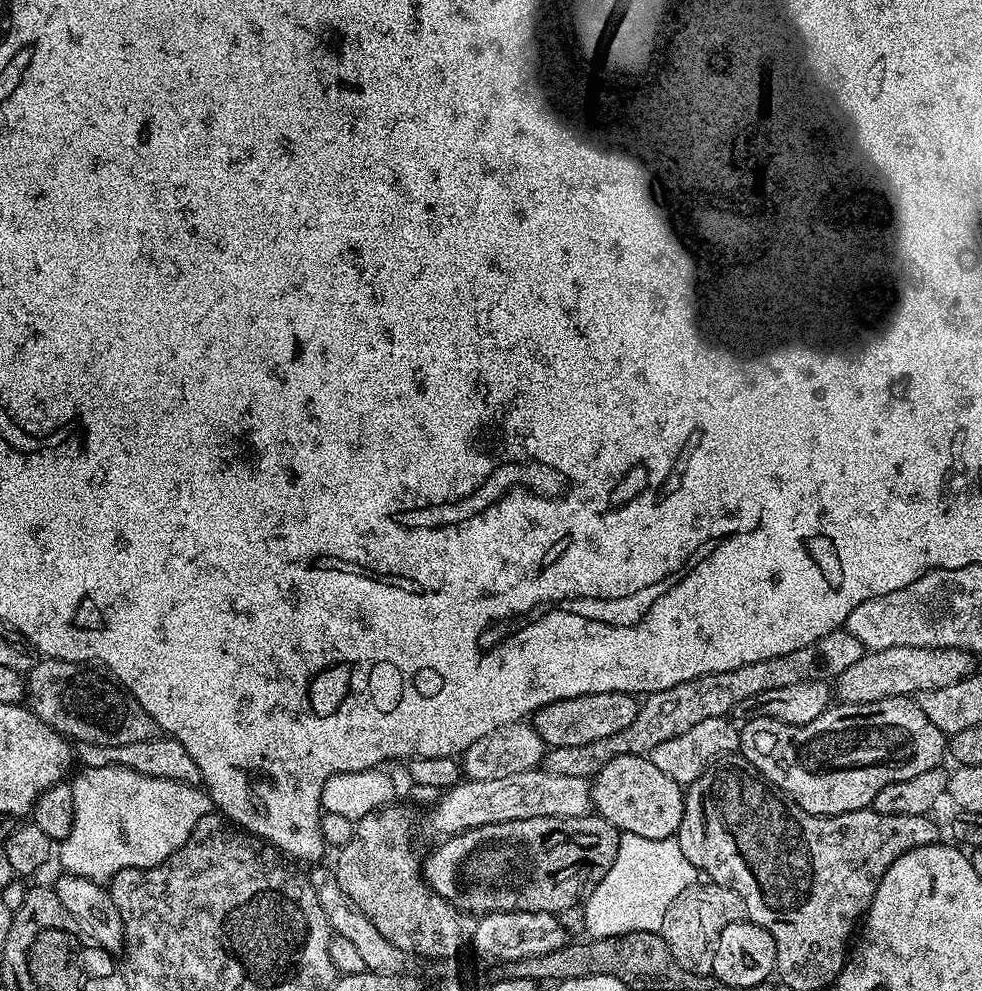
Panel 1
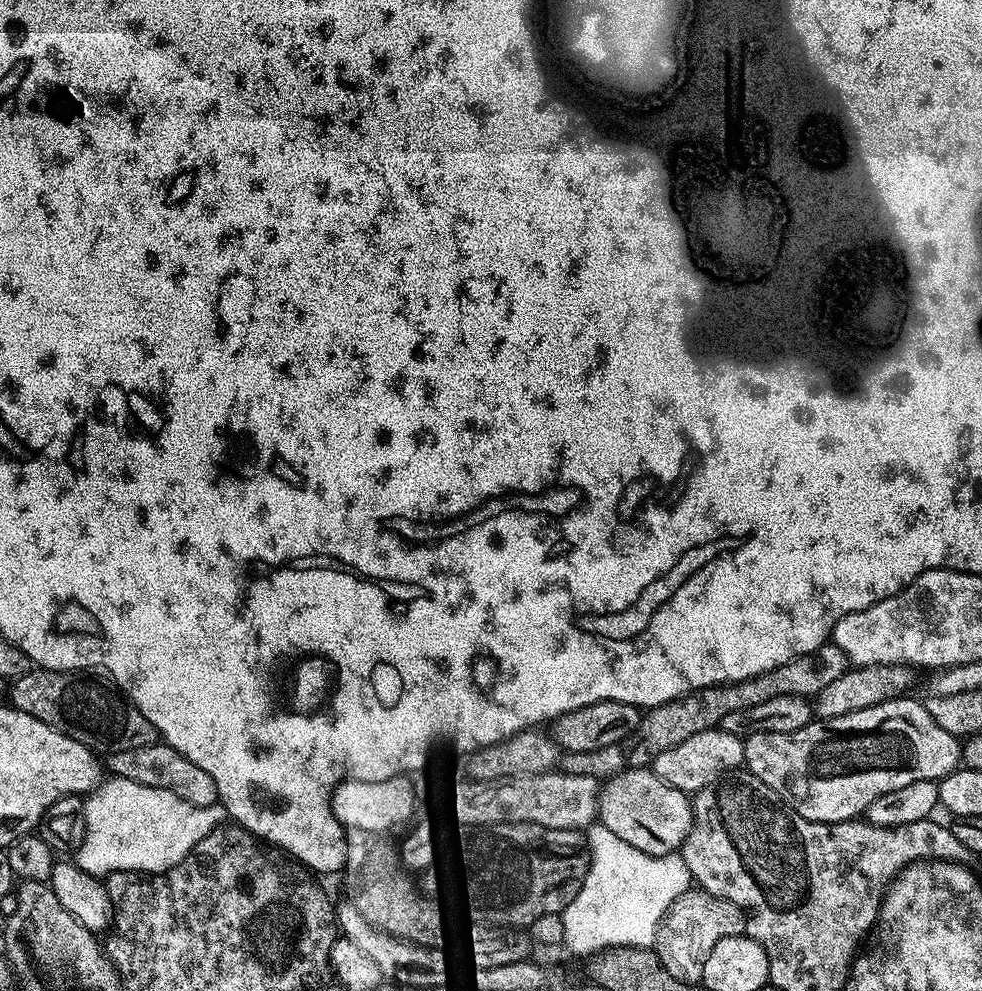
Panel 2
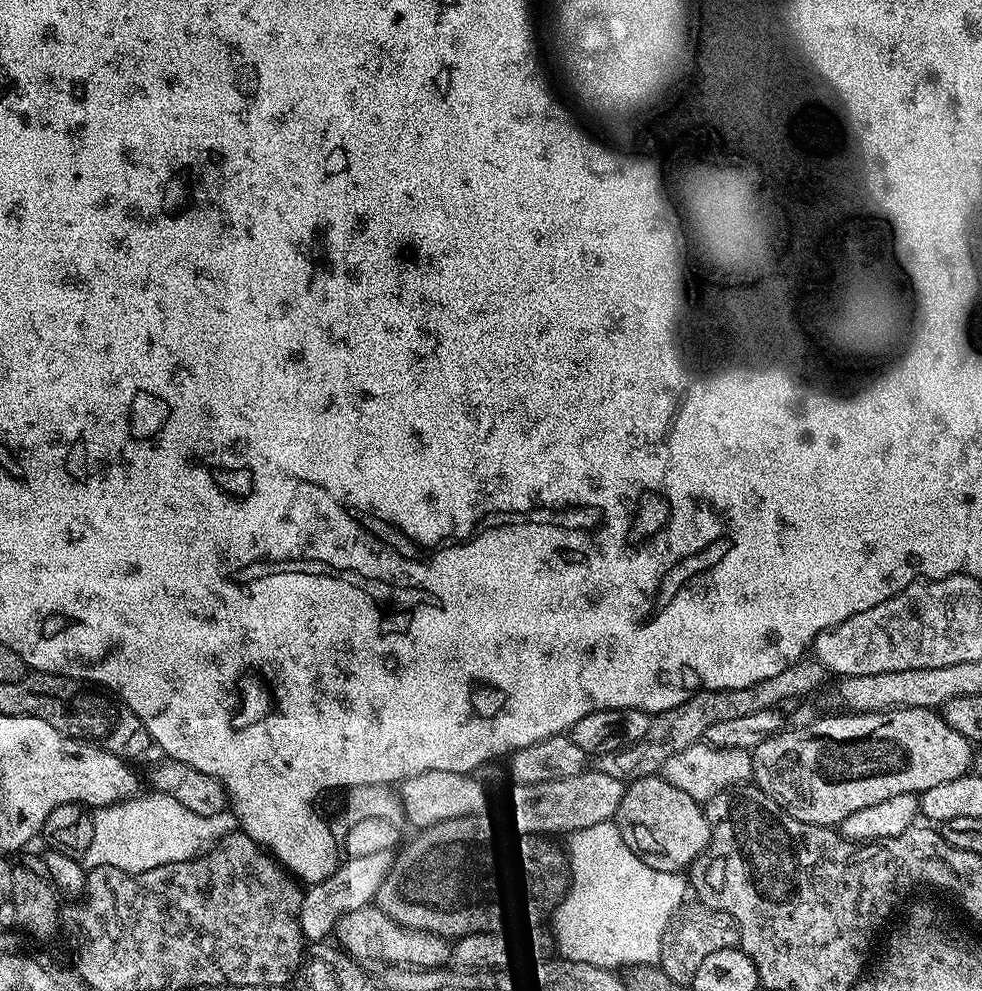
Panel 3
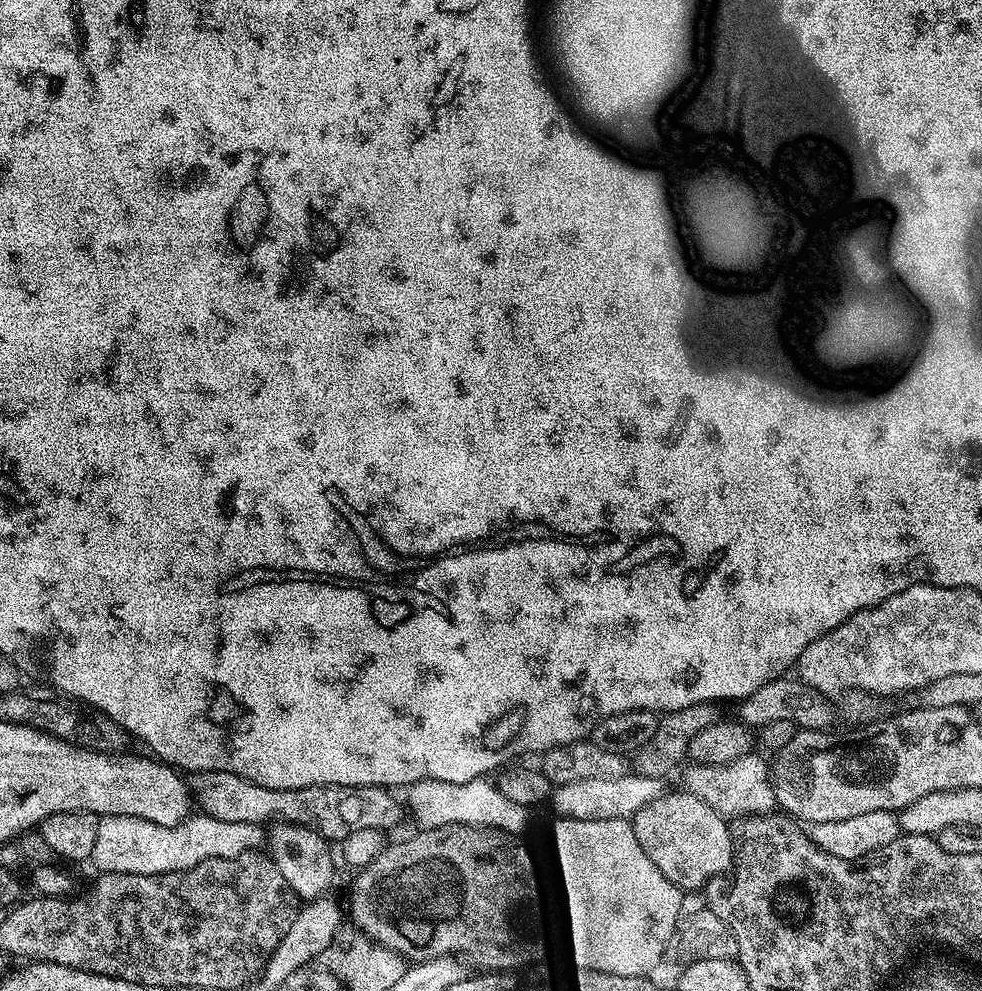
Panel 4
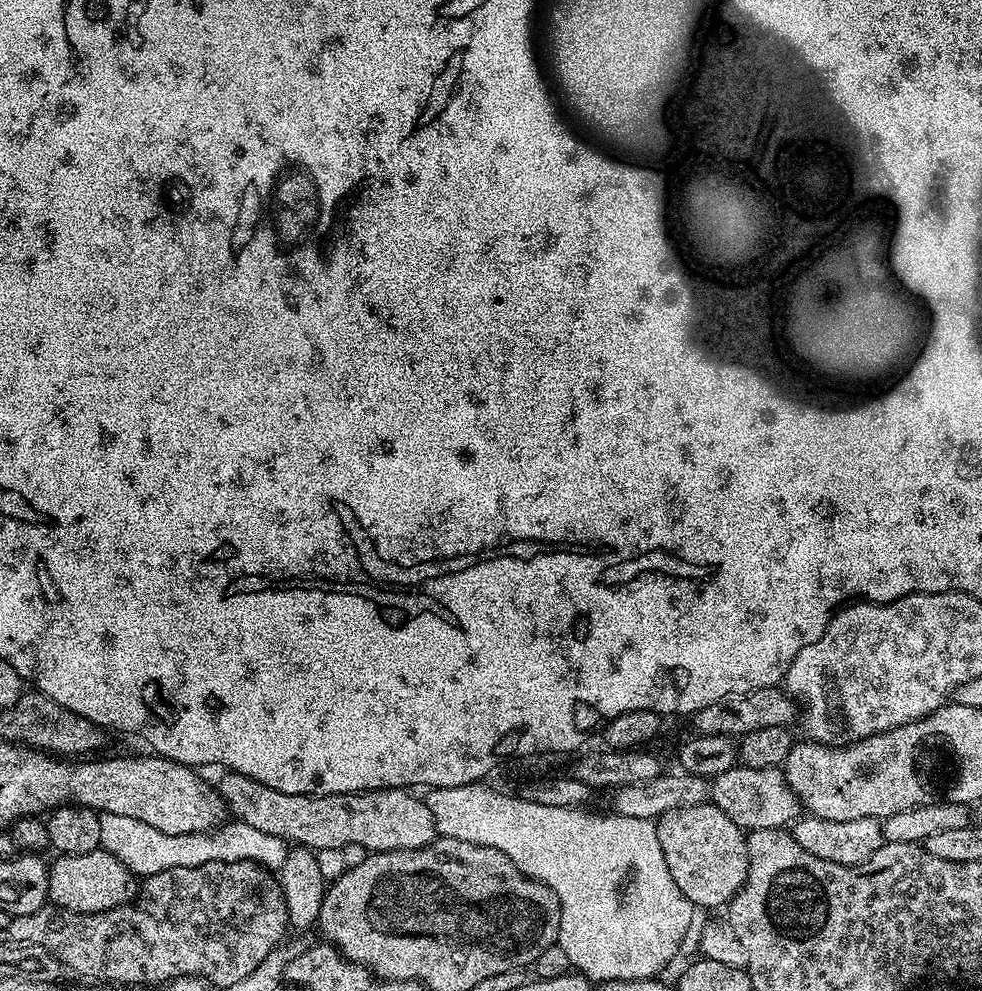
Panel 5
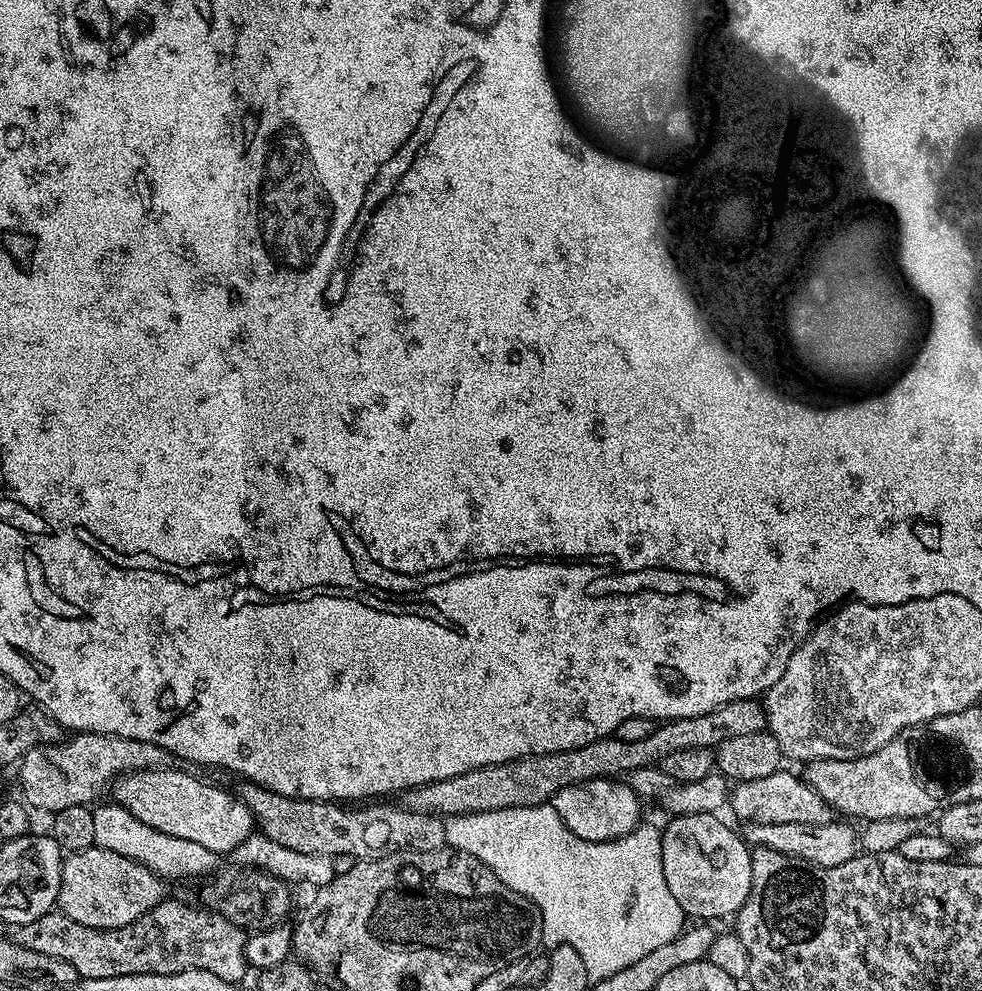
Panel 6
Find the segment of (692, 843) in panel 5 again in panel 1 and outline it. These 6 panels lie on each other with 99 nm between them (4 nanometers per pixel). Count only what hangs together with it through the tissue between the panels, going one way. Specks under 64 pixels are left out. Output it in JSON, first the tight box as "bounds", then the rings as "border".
{"bounds":[590,755,685,840],"border":[[[647,755],[609,756],[593,776],[596,776],[590,780],[593,809],[614,827],[631,829],[633,835],[656,840],[668,840],[680,832],[685,793],[677,781],[662,774]]]}

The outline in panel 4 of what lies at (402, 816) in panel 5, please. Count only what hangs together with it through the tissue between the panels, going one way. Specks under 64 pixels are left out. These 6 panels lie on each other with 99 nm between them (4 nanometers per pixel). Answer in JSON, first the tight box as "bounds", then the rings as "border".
{"bounds":[186,772,400,842],"border":[[[189,772],[186,776],[186,783],[188,786],[188,791],[190,793],[191,799],[194,801],[195,807],[196,804],[201,813],[203,815],[209,816],[210,818],[218,818],[218,822],[250,822],[251,824],[259,824],[261,825],[264,820],[271,821],[275,818],[277,821],[285,822],[288,824],[299,824],[301,828],[307,830],[309,833],[315,834],[317,832],[320,836],[325,836],[328,840],[333,840],[333,842],[339,842],[344,839],[348,835],[351,834],[352,831],[362,830],[363,827],[372,827],[381,830],[388,830],[388,827],[391,826],[392,823],[395,822],[396,819],[400,816],[400,808],[396,805],[396,800],[391,791],[387,788],[379,788],[378,786],[374,786],[373,784],[359,784],[358,786],[346,786],[345,784],[311,784],[310,786],[306,786],[305,788],[267,788],[266,786],[258,786],[254,782],[250,782],[246,778],[242,778],[238,774],[230,774],[229,772]]]}

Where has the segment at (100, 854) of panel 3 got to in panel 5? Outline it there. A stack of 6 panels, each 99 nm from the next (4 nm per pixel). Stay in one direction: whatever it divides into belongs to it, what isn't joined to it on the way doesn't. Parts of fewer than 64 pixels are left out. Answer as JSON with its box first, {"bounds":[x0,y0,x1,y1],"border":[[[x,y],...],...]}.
{"bounds":[100,812,288,878],"border":[[[106,812],[101,815],[100,821],[100,848],[118,858],[122,866],[126,866],[140,878],[178,866],[202,866],[208,862],[249,860],[269,870],[279,870],[288,863],[288,841],[274,838],[274,834],[265,834],[263,830],[254,830],[254,826],[246,826],[239,822],[232,823],[230,828],[221,826],[211,832],[162,834],[162,830],[154,830],[154,826],[146,826],[146,822],[138,822],[138,818],[122,818],[122,814]]]}

